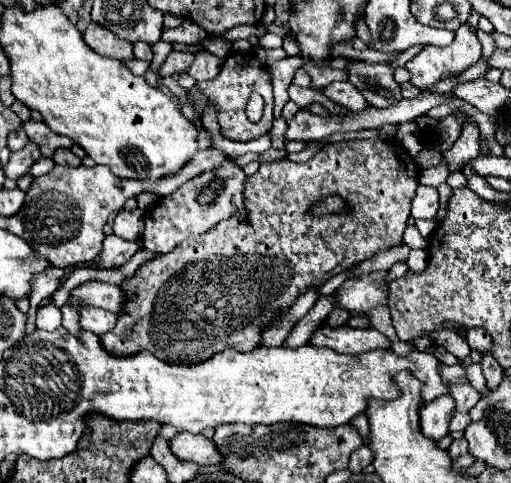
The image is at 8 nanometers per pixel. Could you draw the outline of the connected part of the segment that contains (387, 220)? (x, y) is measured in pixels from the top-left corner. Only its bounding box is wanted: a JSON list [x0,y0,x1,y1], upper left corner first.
[100,139,418,363]

